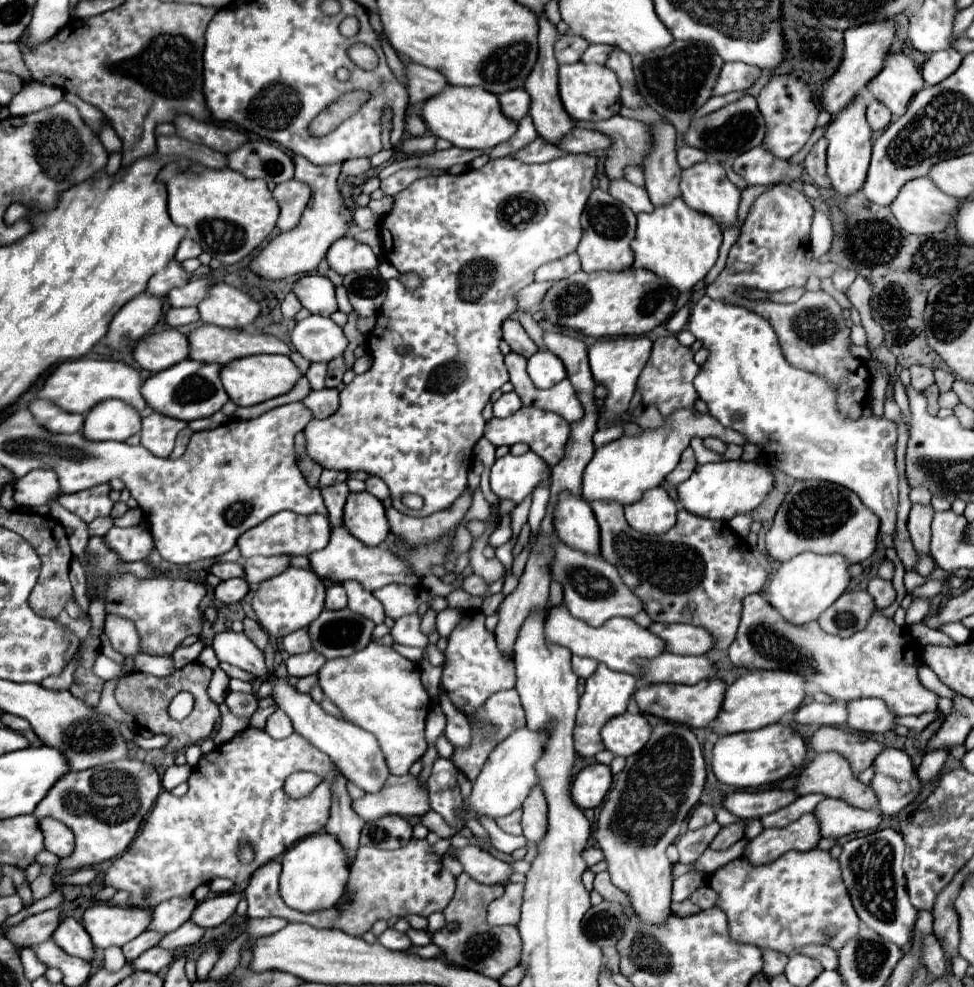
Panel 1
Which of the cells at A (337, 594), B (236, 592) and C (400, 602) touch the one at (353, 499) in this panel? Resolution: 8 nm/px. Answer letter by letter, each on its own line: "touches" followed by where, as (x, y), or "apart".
A: apart
B: apart
C: apart

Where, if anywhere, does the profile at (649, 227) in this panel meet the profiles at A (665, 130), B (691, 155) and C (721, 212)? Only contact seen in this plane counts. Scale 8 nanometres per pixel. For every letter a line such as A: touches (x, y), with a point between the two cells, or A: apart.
A: touches (669, 204)
B: apart
C: touches (701, 213)

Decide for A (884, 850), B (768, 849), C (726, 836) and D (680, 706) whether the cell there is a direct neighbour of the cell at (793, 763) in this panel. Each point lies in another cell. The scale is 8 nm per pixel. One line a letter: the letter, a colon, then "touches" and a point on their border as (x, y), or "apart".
A: apart
B: apart
C: apart
D: apart

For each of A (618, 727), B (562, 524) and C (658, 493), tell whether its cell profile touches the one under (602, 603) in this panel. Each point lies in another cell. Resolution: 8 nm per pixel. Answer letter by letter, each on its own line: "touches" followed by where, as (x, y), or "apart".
A: apart
B: touches (578, 550)
C: apart

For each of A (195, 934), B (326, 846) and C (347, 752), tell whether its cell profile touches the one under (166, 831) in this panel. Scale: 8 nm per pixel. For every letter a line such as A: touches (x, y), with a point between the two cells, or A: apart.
A: apart
B: touches (299, 840)
C: touches (318, 748)

